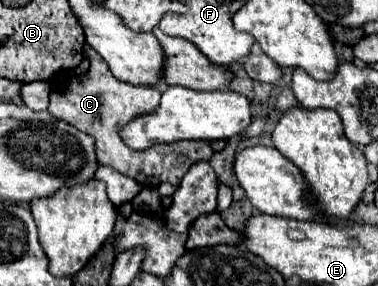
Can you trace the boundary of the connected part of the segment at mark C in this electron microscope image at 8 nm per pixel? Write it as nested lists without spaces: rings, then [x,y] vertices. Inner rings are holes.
[[[86,49],[86,55],[90,57],[90,69],[84,75],[72,77],[66,91],[58,93],[52,91],[50,93],[50,107],[48,111],[62,121],[68,121],[70,125],[74,125],[76,129],[80,129],[82,133],[88,133],[96,139],[96,155],[100,165],[108,165],[116,171],[120,171],[122,175],[138,181],[142,187],[158,187],[160,183],[168,181],[174,187],[180,187],[182,177],[186,175],[188,167],[198,163],[198,161],[210,161],[210,157],[214,155],[210,143],[204,140],[184,140],[173,144],[154,144],[144,151],[136,151],[130,149],[120,133],[118,127],[126,125],[128,121],[142,117],[146,113],[156,111],[156,107],[160,105],[160,97],[162,91],[160,89],[148,89],[148,87],[136,87],[136,85],[126,85],[124,81],[118,81],[106,61],[94,51],[94,49]]]

